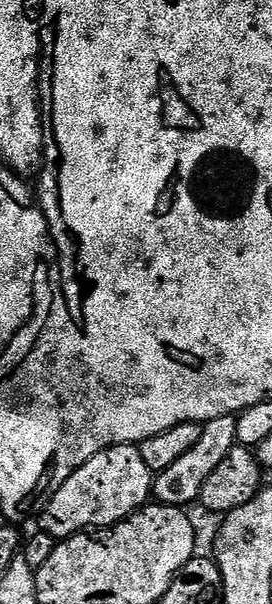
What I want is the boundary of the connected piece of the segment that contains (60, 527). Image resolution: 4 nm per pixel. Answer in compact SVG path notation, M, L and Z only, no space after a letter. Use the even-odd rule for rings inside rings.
M116 445L113 449L103 449L82 467L78 467L78 471L74 471L74 475L70 475L70 479L66 479L66 483L62 483L58 491L54 491L50 503L38 515L39 528L49 533L51 537L63 539L72 537L76 533L106 529L110 525L117 525L131 513L135 513L137 509L149 504L153 480L154 475L146 467L146 462L142 459L137 446Z

